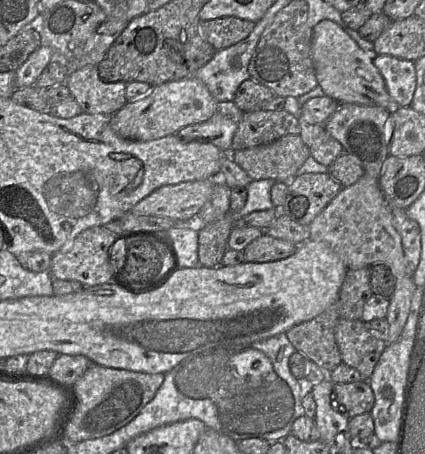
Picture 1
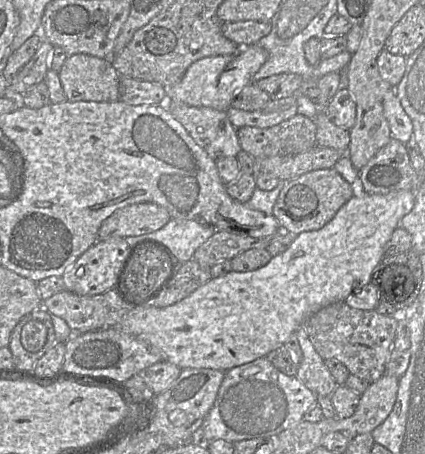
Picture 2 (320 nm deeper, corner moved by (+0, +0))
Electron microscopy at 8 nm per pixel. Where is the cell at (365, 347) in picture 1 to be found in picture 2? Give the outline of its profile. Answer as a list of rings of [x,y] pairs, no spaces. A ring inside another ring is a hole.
[[[342,301],[312,314],[303,322],[302,327],[323,360],[338,360],[350,374],[373,383],[387,373],[387,362],[399,320],[400,316],[385,316],[376,310],[355,309]]]

